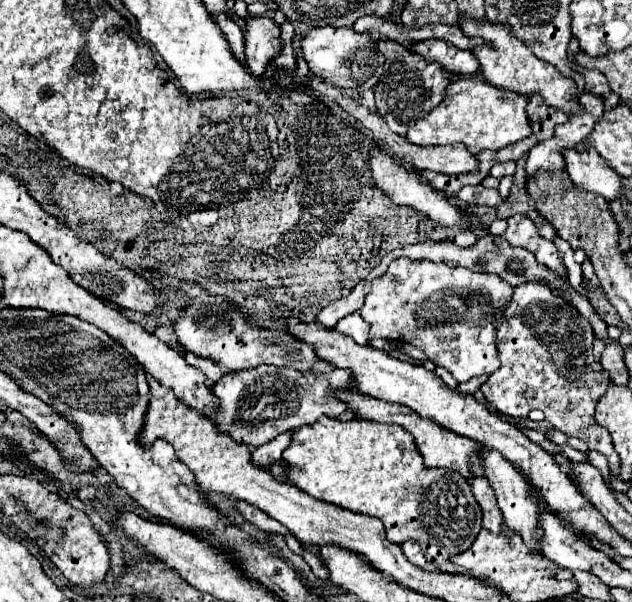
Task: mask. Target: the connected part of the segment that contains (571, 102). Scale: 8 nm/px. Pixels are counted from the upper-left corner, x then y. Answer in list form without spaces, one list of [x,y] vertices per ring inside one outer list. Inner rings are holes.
[[[461,20],[459,22],[461,30],[465,34],[471,36],[479,36],[483,40],[487,40],[487,44],[479,46],[477,50],[473,50],[475,58],[481,64],[481,74],[483,78],[497,86],[497,88],[505,88],[505,90],[513,90],[521,96],[531,96],[531,94],[539,94],[547,106],[559,108],[567,114],[577,114],[581,112],[581,104],[577,98],[577,84],[571,78],[565,78],[563,74],[559,74],[553,66],[549,66],[547,62],[539,60],[523,42],[519,42],[517,38],[511,36],[507,26],[495,26],[491,22],[477,22],[477,20]]]

